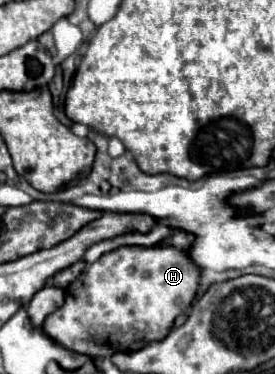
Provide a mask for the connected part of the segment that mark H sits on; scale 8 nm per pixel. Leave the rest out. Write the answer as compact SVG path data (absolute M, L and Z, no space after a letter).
M177 229L173 233L173 245L153 249L121 247L105 253L99 261L87 265L65 289L65 305L45 319L45 333L61 347L93 357L111 357L115 351L135 351L151 341L163 339L175 317L191 305L197 293L199 269L185 253L191 241L193 235Z

